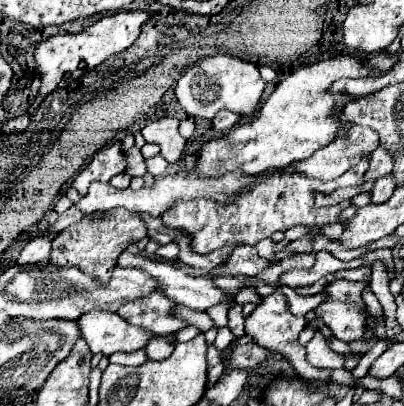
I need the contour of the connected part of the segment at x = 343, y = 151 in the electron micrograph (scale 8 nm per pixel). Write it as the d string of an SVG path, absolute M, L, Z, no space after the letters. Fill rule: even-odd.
M351 126L345 138L337 138L329 146L313 152L309 158L289 164L287 170L307 178L319 178L323 182L335 180L351 166L359 164L363 156L371 156L377 146L379 136L371 128Z

